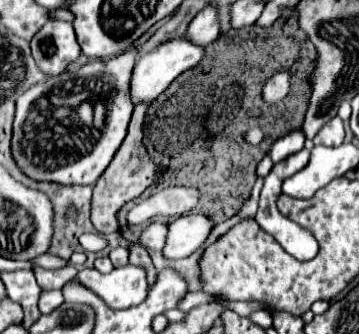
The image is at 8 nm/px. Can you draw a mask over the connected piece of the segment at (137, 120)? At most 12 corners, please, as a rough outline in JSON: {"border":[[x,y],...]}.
{"border":[[134,108],[128,136],[96,180],[92,224],[118,232],[118,210],[162,174],[146,146],[144,116]]}

